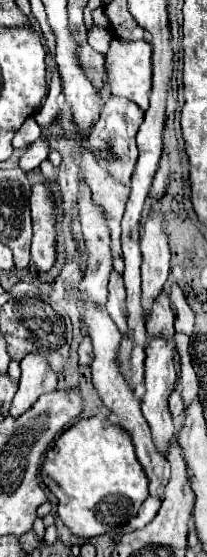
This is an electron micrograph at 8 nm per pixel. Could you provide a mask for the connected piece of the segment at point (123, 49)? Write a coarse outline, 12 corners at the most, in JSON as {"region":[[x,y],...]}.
{"region":[[114,39],[106,55],[112,95],[146,111],[152,47]]}

